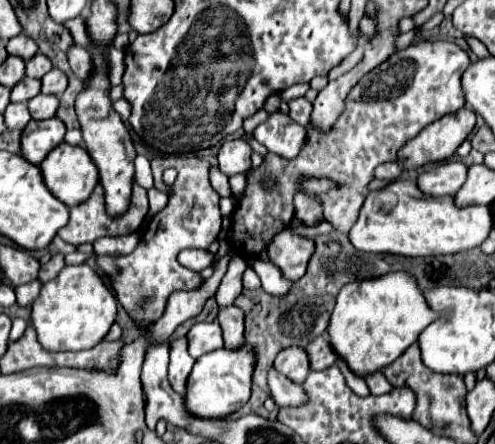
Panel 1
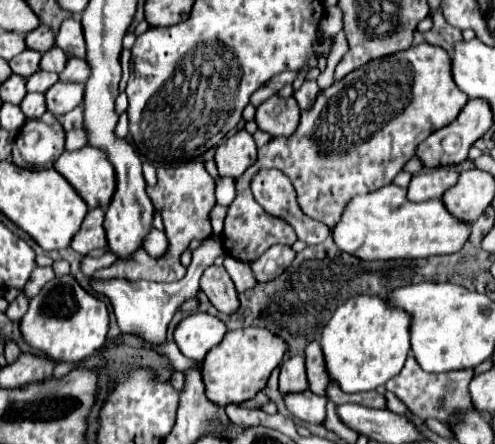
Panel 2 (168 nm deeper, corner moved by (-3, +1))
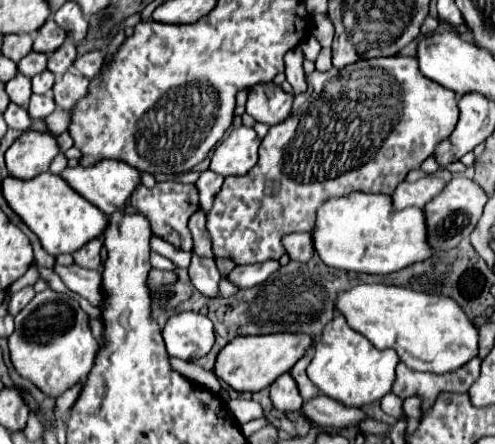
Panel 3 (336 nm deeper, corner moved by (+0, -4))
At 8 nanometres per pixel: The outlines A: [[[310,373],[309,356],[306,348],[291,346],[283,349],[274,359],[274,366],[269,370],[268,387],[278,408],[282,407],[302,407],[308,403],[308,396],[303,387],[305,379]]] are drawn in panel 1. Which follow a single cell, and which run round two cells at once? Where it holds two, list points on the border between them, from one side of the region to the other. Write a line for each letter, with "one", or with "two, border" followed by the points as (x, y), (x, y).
A: two, border (273, 366), (285, 377), (301, 384)

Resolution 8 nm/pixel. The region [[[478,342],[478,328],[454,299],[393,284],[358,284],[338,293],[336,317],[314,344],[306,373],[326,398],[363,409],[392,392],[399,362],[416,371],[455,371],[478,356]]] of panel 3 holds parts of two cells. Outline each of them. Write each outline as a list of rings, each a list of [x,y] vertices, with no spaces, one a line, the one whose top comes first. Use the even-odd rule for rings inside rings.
[[[358,284],[356,287],[352,287],[352,289],[338,293],[336,297],[336,314],[343,315],[345,320],[347,320],[347,325],[349,325],[350,329],[357,331],[361,336],[369,339],[369,342],[371,342],[377,350],[393,349],[397,352],[400,362],[405,363],[409,369],[442,374],[449,371],[455,371],[459,367],[464,366],[465,363],[468,363],[474,356],[478,356],[478,328],[473,325],[472,320],[465,315],[463,310],[461,310],[460,304],[443,294],[428,294],[393,284]]]
[[[336,314],[314,344],[306,373],[313,386],[326,398],[350,409],[363,409],[392,392],[399,362],[397,352],[393,349],[377,350],[369,339],[350,329],[343,315]]]

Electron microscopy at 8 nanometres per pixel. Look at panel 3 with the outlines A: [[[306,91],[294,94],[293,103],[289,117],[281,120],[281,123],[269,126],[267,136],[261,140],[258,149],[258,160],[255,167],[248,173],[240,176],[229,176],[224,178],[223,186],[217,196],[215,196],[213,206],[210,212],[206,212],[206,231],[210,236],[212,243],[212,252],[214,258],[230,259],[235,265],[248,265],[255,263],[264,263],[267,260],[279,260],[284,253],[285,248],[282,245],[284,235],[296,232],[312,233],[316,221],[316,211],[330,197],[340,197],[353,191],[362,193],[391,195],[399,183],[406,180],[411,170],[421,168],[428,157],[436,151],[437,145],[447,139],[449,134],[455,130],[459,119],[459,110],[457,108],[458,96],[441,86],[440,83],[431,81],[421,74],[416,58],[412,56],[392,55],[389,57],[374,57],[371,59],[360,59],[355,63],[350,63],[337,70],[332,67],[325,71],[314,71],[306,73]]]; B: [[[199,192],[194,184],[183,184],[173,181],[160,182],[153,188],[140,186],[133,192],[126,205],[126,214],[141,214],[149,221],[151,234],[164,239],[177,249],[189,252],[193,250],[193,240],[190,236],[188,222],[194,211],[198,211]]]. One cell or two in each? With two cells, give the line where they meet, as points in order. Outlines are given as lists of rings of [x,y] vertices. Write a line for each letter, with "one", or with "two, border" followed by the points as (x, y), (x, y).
A: one
B: one

